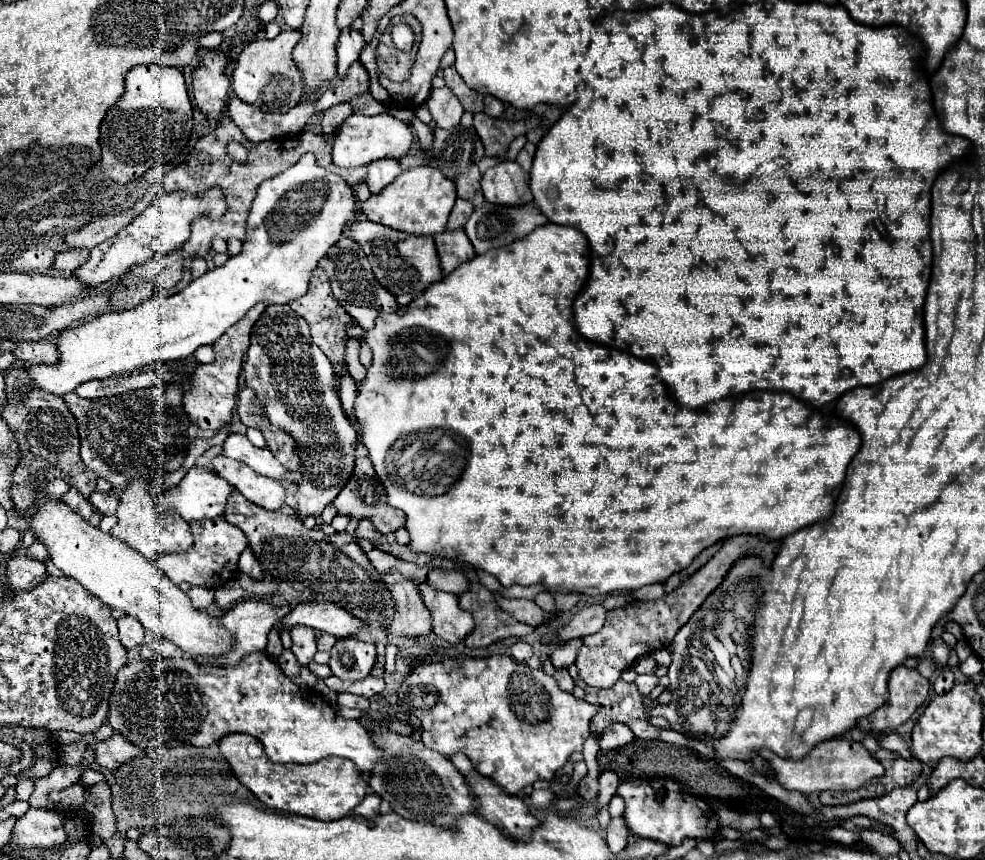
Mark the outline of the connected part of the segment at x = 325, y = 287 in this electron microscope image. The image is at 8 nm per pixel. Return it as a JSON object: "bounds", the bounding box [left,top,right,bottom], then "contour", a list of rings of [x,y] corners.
{"bounds":[289,268,351,392],"contour":[[[315,268],[315,274],[311,276],[309,288],[305,296],[293,300],[289,304],[295,312],[299,312],[299,316],[303,316],[311,328],[311,338],[313,342],[325,352],[325,356],[331,360],[331,364],[335,366],[335,378],[337,378],[337,384],[333,386],[335,392],[339,392],[339,378],[347,366],[345,362],[345,344],[349,340],[347,336],[347,326],[351,324],[351,316],[347,314],[347,310],[343,306],[339,306],[339,302],[335,300],[335,296],[331,294],[331,287],[325,270],[321,268]]]}

